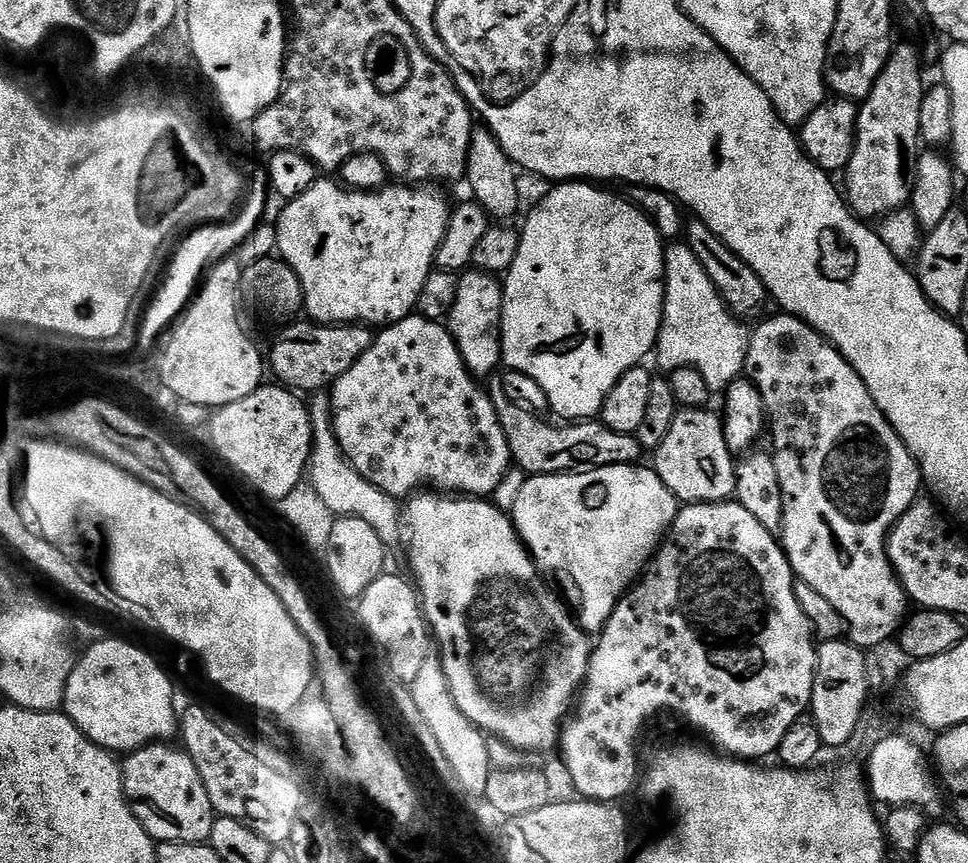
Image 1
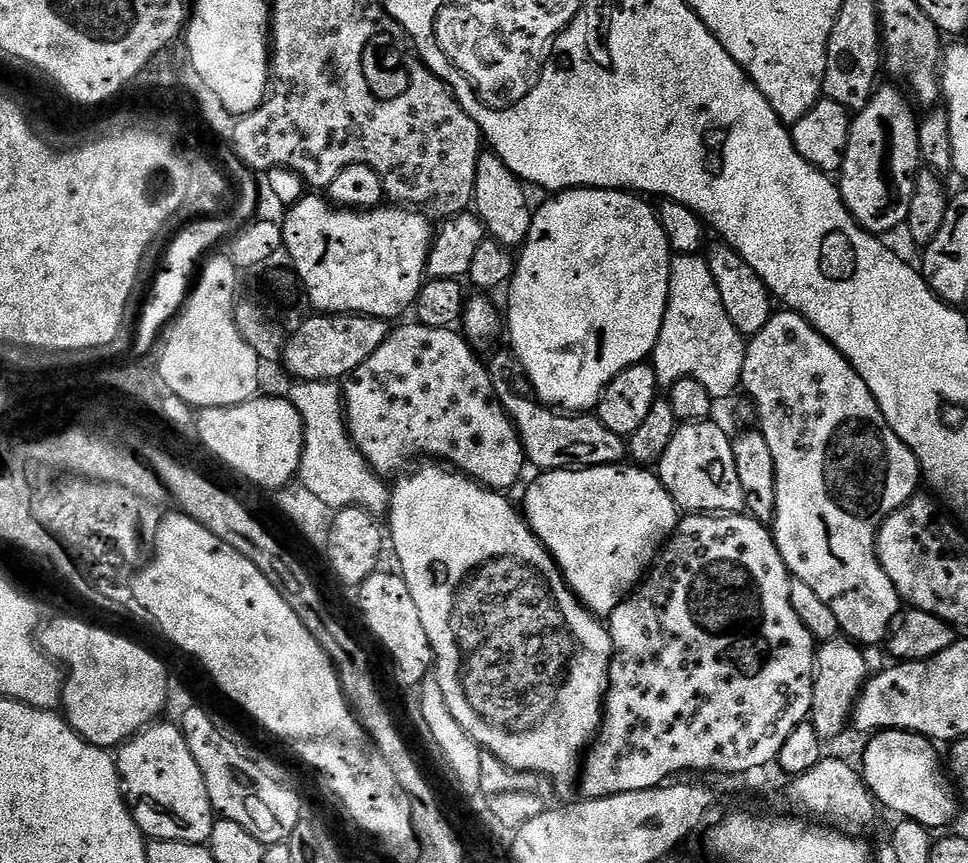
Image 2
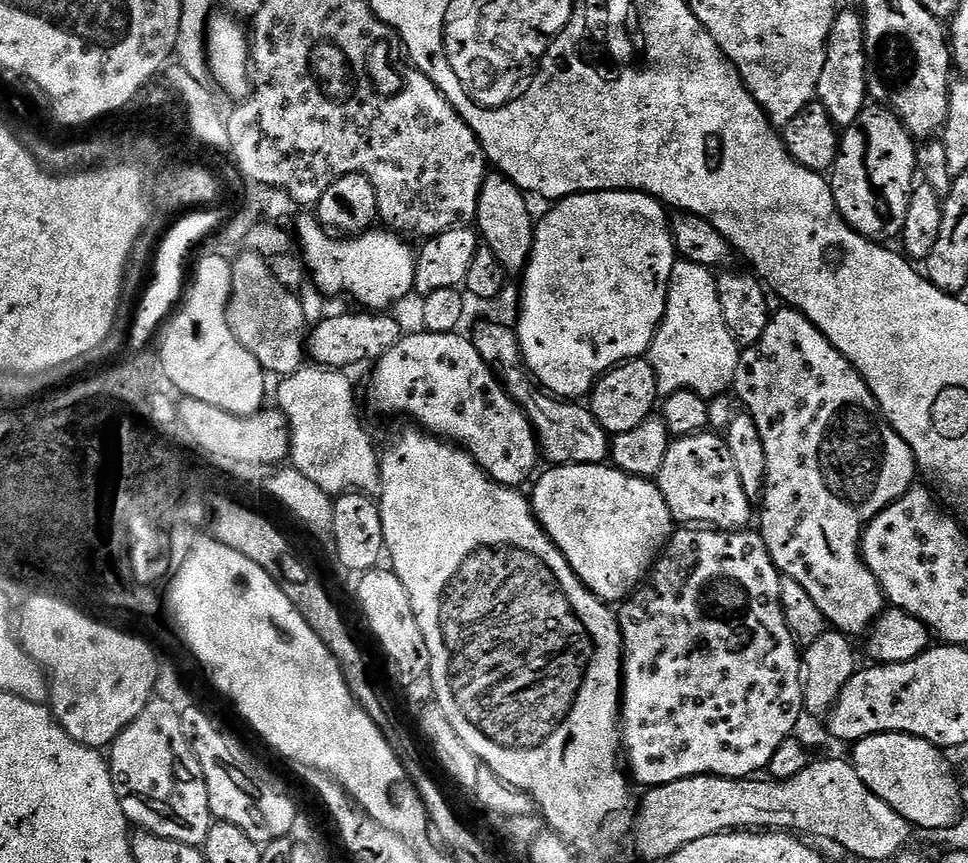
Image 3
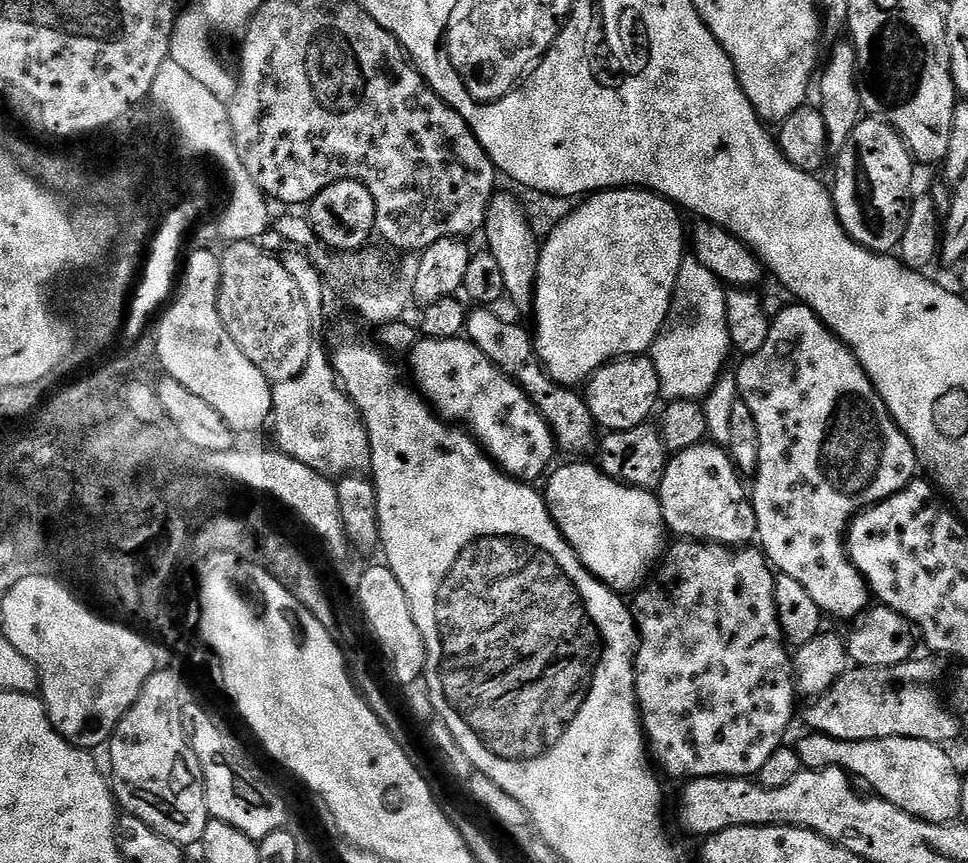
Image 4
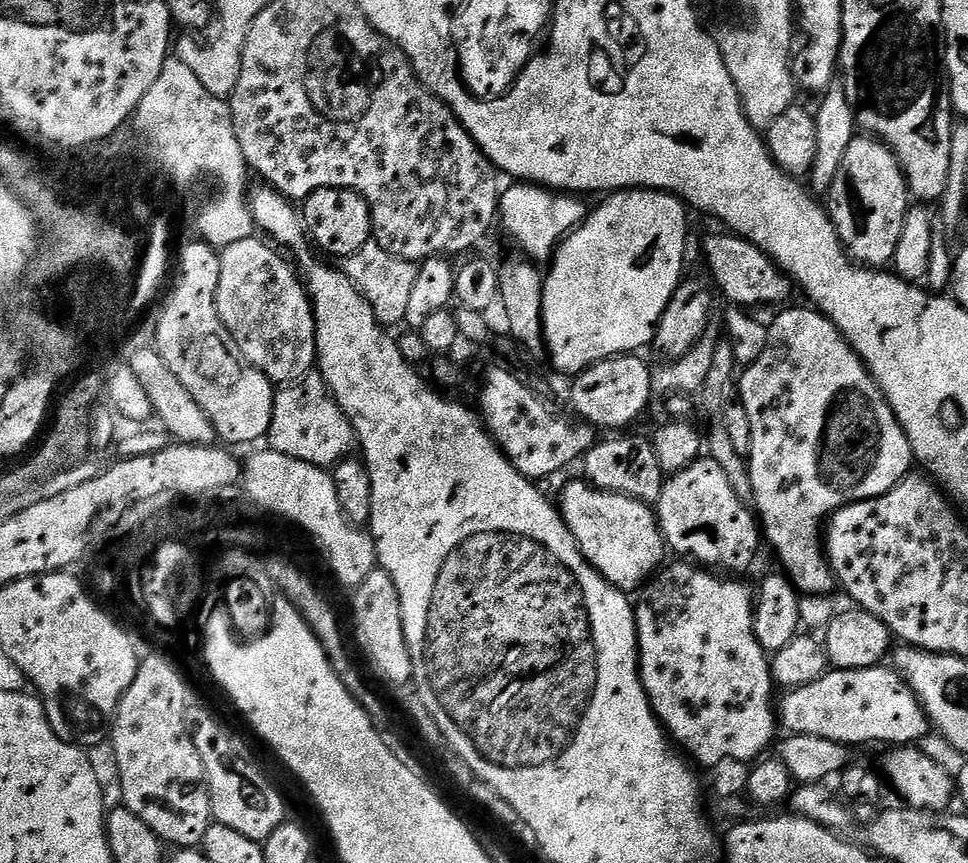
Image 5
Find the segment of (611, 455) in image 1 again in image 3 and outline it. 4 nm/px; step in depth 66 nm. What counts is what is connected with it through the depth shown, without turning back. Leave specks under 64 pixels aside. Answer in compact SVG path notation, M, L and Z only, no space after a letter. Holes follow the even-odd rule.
M484 320L470 332L472 344L482 354L482 362L492 366L492 373L504 385L513 402L526 414L540 441L540 451L552 466L561 464L603 464L610 456L610 433L594 418L591 407L543 391L535 379L522 367L520 337L515 327Z

